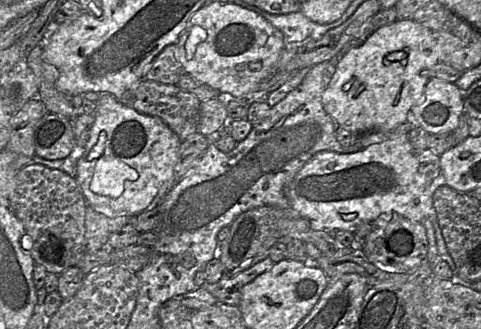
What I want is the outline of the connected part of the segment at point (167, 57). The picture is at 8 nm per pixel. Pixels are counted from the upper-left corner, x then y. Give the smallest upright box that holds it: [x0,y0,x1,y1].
[145,44,183,84]

